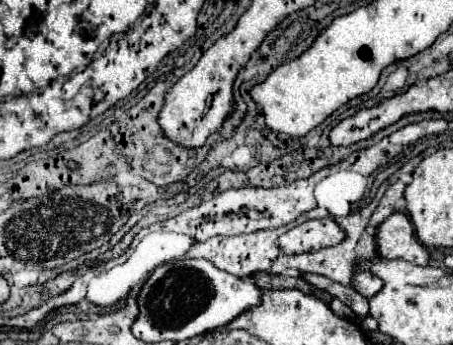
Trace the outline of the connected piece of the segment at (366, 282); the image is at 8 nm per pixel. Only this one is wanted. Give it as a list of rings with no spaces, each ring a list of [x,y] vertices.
[[[358,269],[356,273],[354,273],[354,277],[352,277],[352,287],[360,293],[360,295],[364,295],[364,297],[374,297],[380,289],[382,289],[382,279],[380,277],[376,277],[374,273],[370,273],[370,271],[364,271],[364,269]]]

